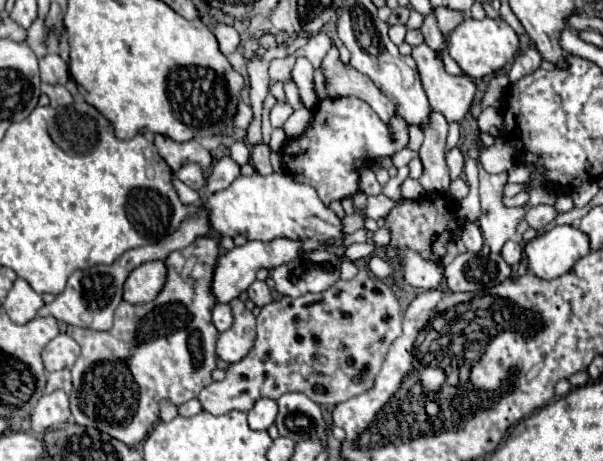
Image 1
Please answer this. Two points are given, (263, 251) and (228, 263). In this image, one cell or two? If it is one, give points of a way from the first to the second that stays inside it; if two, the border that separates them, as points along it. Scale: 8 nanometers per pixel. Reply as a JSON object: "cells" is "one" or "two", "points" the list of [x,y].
{"cells":"one","points":[[227,260]]}

